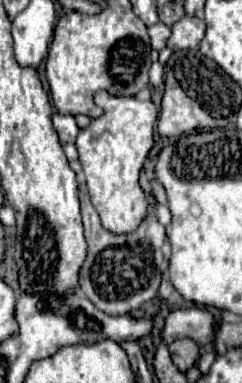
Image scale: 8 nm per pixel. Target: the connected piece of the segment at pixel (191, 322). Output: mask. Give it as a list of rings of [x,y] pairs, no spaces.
[[[181,308],[169,312],[161,338],[171,344],[175,338],[193,338],[197,344],[213,342],[213,314],[201,308]]]

